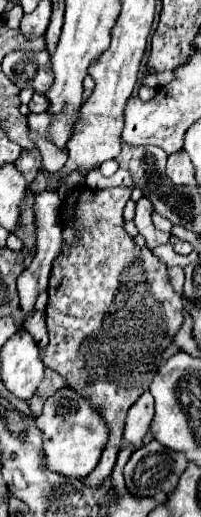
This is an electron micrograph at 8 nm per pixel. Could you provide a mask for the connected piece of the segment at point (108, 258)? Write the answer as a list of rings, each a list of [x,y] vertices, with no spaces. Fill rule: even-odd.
[[[83,185],[81,189],[71,189],[69,199],[61,205],[61,219],[65,219],[67,227],[79,229],[79,241],[71,247],[63,243],[63,251],[53,263],[47,289],[49,305],[45,315],[49,343],[41,353],[43,363],[55,369],[79,395],[97,405],[111,429],[97,469],[93,469],[93,473],[85,477],[91,487],[99,487],[101,481],[109,477],[121,449],[127,411],[153,381],[157,367],[163,363],[163,351],[173,343],[177,331],[183,325],[183,299],[173,291],[167,277],[167,267],[147,247],[137,247],[131,235],[127,235],[123,229],[123,207],[129,197],[131,189],[127,187],[95,191]]]

